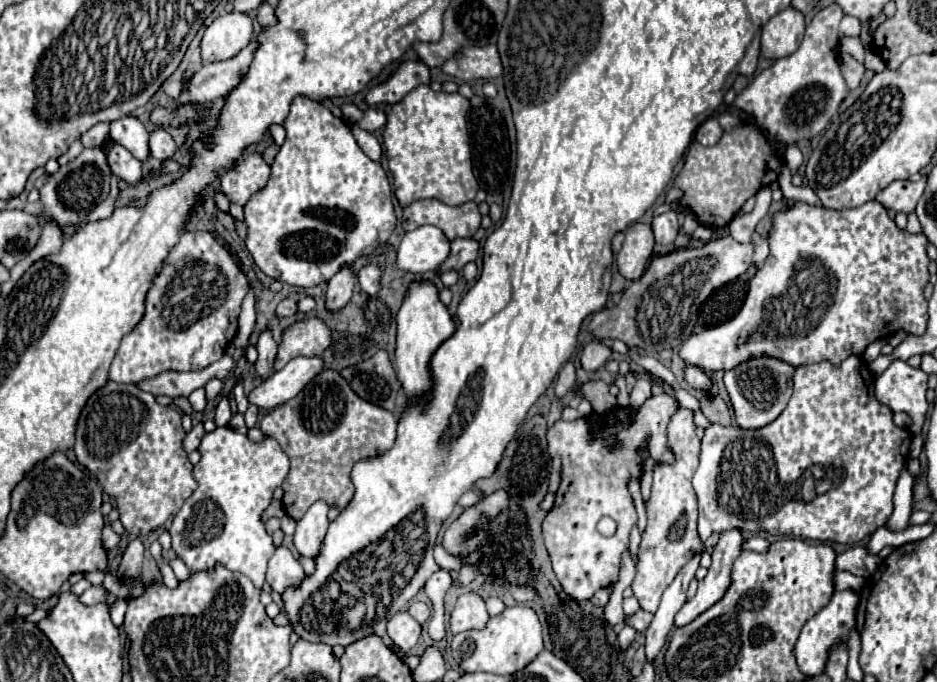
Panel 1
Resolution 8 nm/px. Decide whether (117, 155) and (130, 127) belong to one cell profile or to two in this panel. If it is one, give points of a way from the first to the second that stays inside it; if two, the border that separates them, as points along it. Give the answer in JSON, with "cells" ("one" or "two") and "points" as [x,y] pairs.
{"cells":"two","points":[[115,143],[126,147],[137,159],[144,163]]}

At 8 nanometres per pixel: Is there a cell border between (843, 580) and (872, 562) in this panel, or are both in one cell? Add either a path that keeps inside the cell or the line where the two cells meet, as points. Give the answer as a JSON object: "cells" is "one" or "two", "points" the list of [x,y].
{"cells":"two","points":[[836,572],[842,570],[850,571],[851,573],[853,573],[853,575],[856,575],[857,577],[862,577],[866,580]]}

